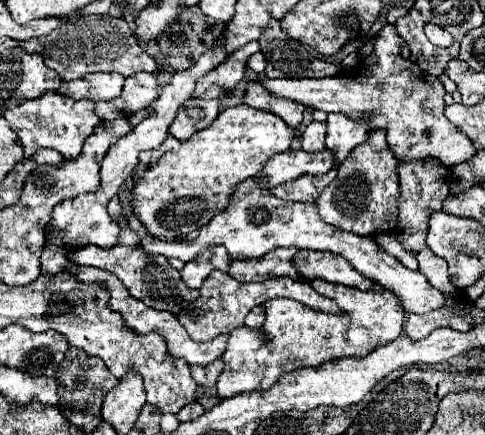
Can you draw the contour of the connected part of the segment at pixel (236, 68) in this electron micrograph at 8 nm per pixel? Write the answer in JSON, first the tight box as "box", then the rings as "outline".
{"box":[196,41,260,91],"outline":[[[250,41],[244,47],[236,49],[234,53],[228,55],[228,59],[224,63],[220,63],[216,69],[212,69],[208,75],[204,75],[202,79],[198,79],[196,83],[196,91],[204,91],[206,87],[212,85],[220,85],[220,87],[236,87],[242,79],[244,79],[244,71],[246,71],[246,61],[252,53],[260,51],[258,41]]]}

